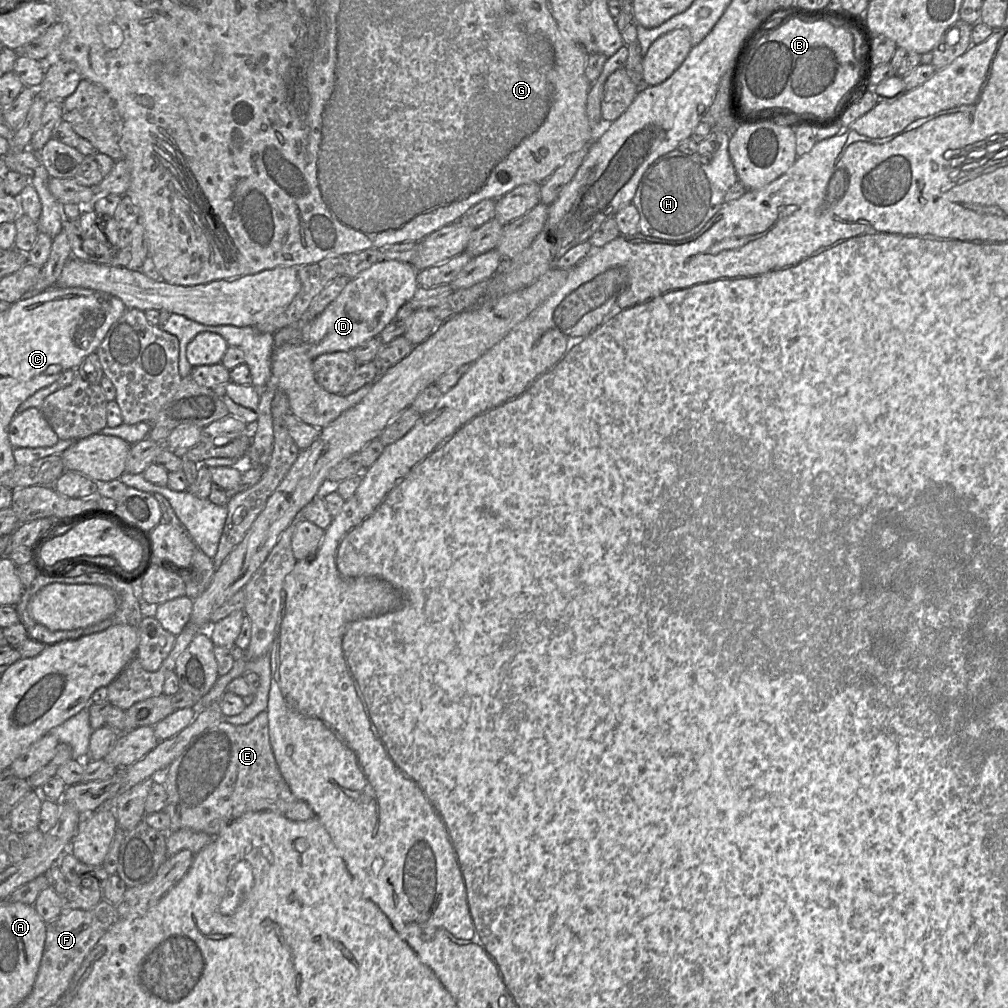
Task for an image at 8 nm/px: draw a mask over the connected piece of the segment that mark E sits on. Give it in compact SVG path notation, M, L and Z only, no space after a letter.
M266 710L244 725L236 726L222 721L207 728L192 738L181 754L159 777L167 793L167 802L163 811L170 817L170 832L190 829L216 836L231 822L250 812L271 811L297 822L315 817L311 807L294 796L278 768L270 743Z

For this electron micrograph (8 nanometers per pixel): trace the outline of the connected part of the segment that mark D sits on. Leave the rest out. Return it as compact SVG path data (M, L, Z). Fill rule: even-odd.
M385 260L350 279L337 298L311 321L306 344L308 355L314 360L325 353L351 351L364 342L376 338L389 323L395 320L398 310L412 299L419 287L418 272L410 263Z

